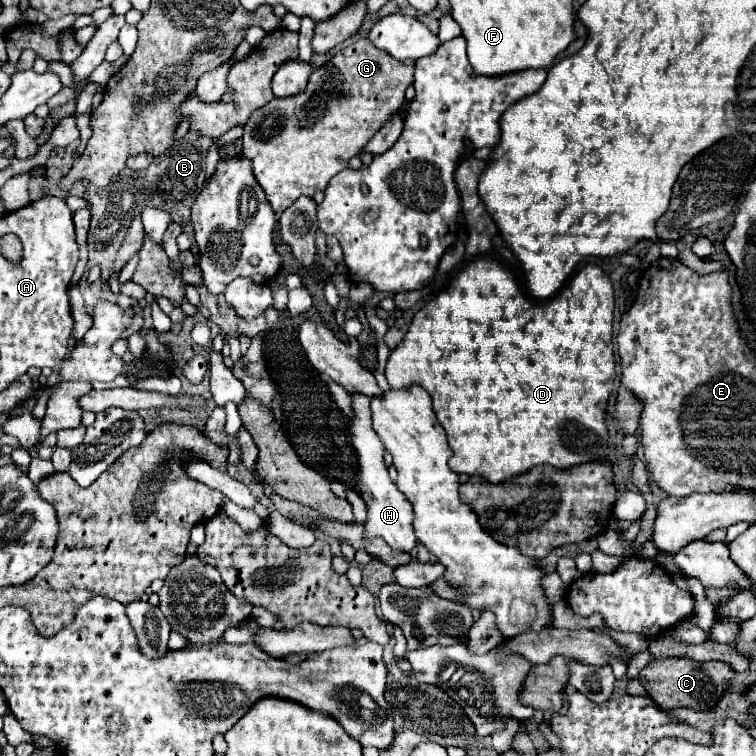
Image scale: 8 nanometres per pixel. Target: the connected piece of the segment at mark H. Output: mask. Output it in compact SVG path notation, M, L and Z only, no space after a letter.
M353 394L353 410L355 420L351 424L351 436L353 446L359 456L359 490L367 504L369 518L365 522L365 534L367 536L381 536L391 548L411 552L417 546L417 538L413 534L413 508L405 494L391 482L387 466L383 462L383 444L375 430L371 428L371 410L369 410L369 396Z

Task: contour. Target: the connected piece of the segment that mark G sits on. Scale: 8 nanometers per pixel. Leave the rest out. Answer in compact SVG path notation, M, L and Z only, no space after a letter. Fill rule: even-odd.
M361 38L337 52L333 60L315 70L309 78L307 90L291 98L273 98L267 106L255 110L245 124L239 156L251 160L253 176L267 194L269 204L277 214L287 210L299 196L313 196L325 190L329 180L339 174L349 158L357 156L361 148L379 132L379 128L401 110L405 90L413 82L413 64L405 64L389 56L385 50L375 48L367 38Z

